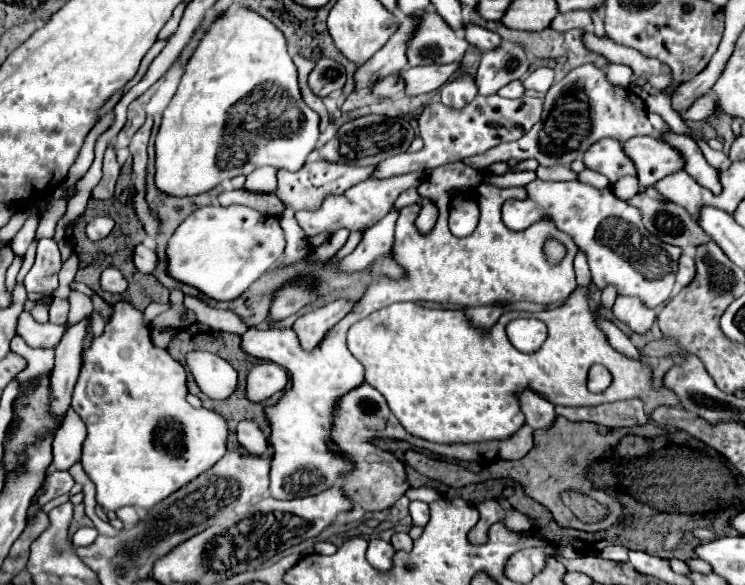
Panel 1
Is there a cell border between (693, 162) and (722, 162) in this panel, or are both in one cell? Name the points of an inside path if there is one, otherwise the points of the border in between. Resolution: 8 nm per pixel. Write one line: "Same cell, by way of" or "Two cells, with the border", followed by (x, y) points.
Two cells, with the border (696, 137), (696, 142), (700, 150), (702, 150), (706, 162), (712, 168), (719, 170), (719, 172)

